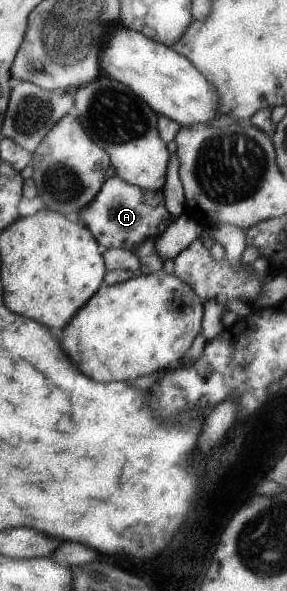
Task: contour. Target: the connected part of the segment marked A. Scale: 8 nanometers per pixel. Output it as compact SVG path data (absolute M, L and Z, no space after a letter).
M119 175L105 180L95 198L79 212L79 218L102 247L130 251L137 248L144 240L153 239L167 230L173 220L161 190L146 191L129 184L128 181L121 180Z

